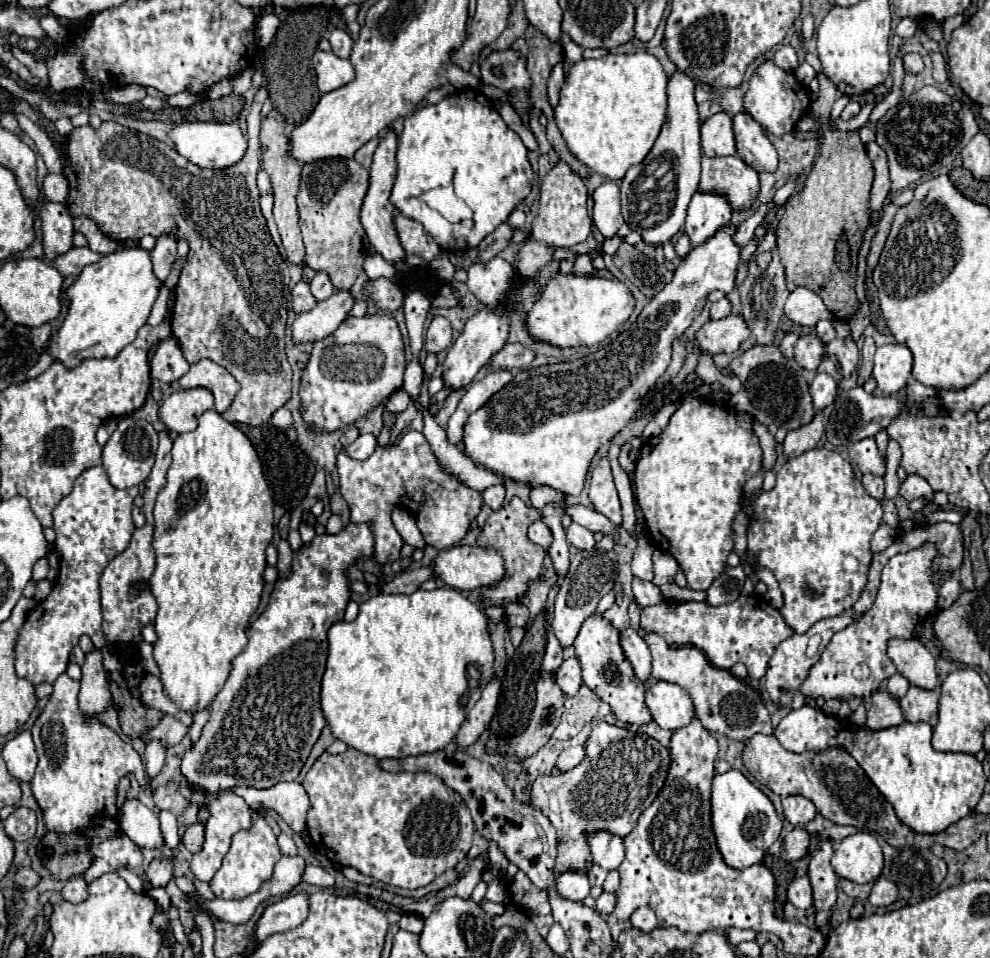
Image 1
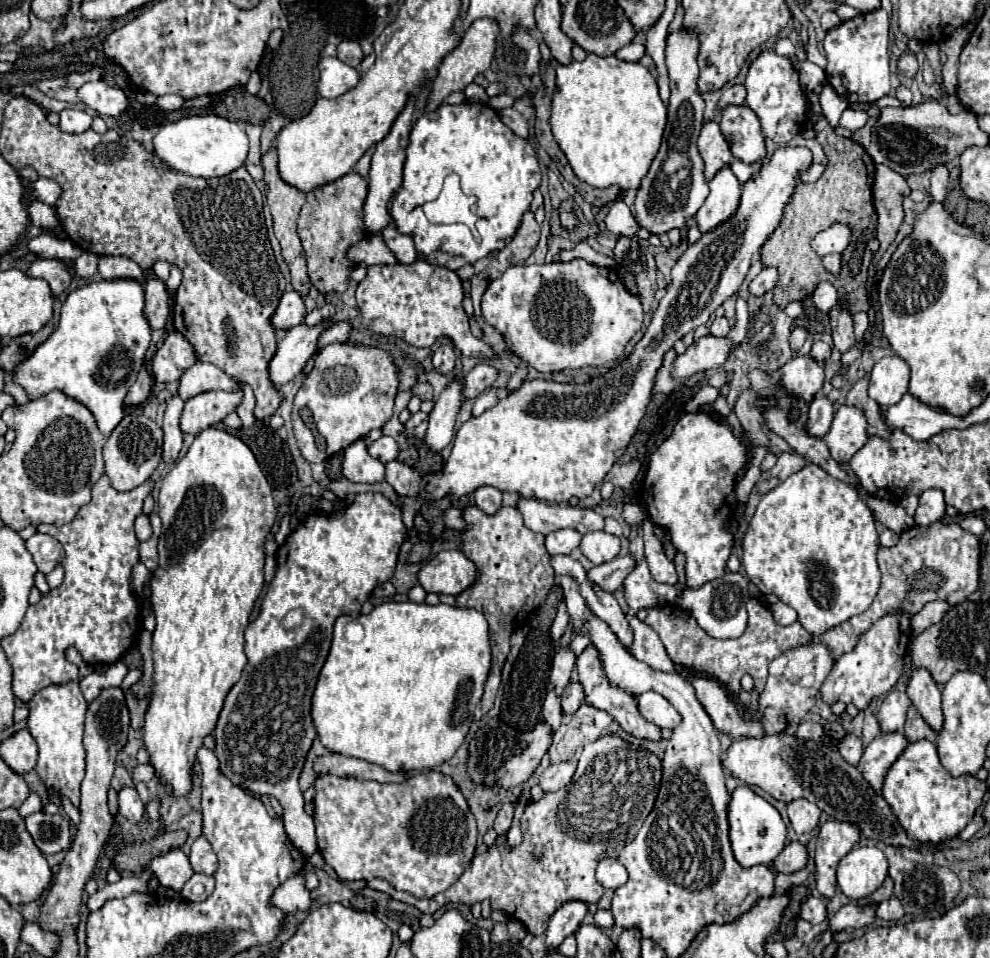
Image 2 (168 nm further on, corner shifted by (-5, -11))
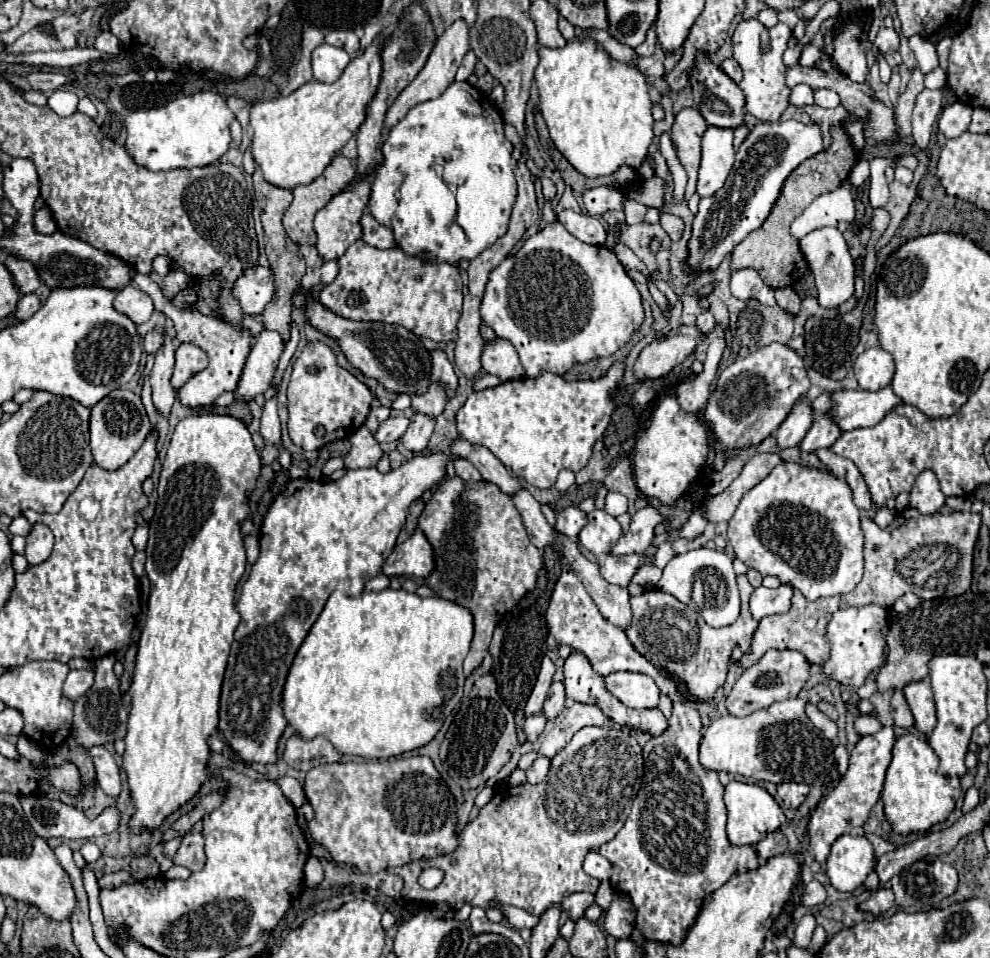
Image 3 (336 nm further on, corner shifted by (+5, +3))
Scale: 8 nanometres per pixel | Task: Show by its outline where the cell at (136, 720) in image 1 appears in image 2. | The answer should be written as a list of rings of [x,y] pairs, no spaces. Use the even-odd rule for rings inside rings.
[[[126,694],[126,704],[130,710],[132,728],[142,728],[144,726],[144,714],[148,708],[148,698],[136,698],[134,694]]]

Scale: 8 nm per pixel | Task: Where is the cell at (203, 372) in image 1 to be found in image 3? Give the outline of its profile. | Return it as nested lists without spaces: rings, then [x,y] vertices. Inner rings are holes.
[[[180,344],[176,350],[176,366],[172,374],[172,386],[182,388],[186,380],[190,380],[194,374],[202,372],[208,366],[208,354],[198,348],[196,344]]]

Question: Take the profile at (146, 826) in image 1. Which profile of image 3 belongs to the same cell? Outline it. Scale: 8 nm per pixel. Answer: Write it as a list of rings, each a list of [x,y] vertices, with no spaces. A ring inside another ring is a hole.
[[[94,746],[90,750],[96,766],[96,780],[108,796],[118,796],[122,792],[122,776],[112,754],[104,746]]]

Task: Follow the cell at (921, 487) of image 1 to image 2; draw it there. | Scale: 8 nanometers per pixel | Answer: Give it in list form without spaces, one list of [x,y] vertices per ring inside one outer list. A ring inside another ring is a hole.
[[[930,488],[920,496],[920,506],[914,514],[914,520],[918,526],[930,526],[932,522],[938,522],[944,514],[946,514],[946,502],[942,490]]]

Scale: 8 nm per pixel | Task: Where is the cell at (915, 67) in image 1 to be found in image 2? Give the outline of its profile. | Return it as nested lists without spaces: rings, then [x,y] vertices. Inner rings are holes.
[[[904,52],[900,58],[898,58],[898,72],[908,76],[908,78],[914,78],[918,70],[918,62],[916,62],[916,56],[910,54],[910,52]]]

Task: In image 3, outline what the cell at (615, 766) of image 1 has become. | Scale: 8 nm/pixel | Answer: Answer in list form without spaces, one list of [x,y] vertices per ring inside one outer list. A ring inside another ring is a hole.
[[[586,726],[582,730],[578,730],[574,734],[574,738],[566,744],[566,748],[562,752],[558,752],[554,758],[552,758],[552,764],[550,764],[550,772],[546,776],[544,782],[532,786],[532,784],[520,784],[520,786],[504,786],[504,788],[498,788],[494,798],[484,806],[480,808],[480,814],[476,816],[476,820],[472,820],[460,834],[458,834],[458,848],[446,856],[438,856],[434,860],[416,860],[416,862],[410,862],[410,864],[404,864],[400,868],[396,868],[396,874],[404,880],[404,888],[402,888],[402,896],[412,902],[426,902],[426,904],[436,904],[436,902],[448,902],[450,906],[454,908],[462,908],[464,902],[472,904],[472,906],[482,906],[482,908],[490,908],[494,902],[502,902],[502,904],[512,904],[512,906],[518,906],[518,908],[524,908],[526,912],[534,914],[534,916],[540,916],[546,908],[550,908],[552,904],[558,904],[562,902],[566,896],[574,894],[574,892],[596,892],[598,890],[598,884],[600,880],[588,876],[584,870],[582,870],[582,862],[584,862],[584,856],[592,850],[592,848],[600,848],[602,844],[606,844],[608,840],[612,840],[616,836],[616,832],[624,826],[628,814],[630,814],[630,808],[632,808],[632,798],[638,794],[640,790],[640,784],[642,784],[642,776],[644,776],[644,762],[642,762],[642,748],[640,744],[636,742],[636,738],[632,738],[630,734],[624,734],[622,728],[602,728],[602,726]],[[426,868],[440,868],[444,870],[444,880],[440,882],[438,888],[434,890],[424,890],[420,884],[418,884],[418,876],[422,870]]]

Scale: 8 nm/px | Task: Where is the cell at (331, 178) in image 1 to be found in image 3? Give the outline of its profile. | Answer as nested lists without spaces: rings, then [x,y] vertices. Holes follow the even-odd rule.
[[[336,154],[334,160],[330,162],[330,166],[310,184],[306,186],[296,186],[292,192],[294,192],[294,200],[290,204],[290,208],[286,210],[284,214],[284,228],[288,232],[288,236],[298,244],[306,244],[306,246],[316,246],[316,232],[314,232],[314,216],[318,210],[322,210],[336,194],[344,192],[346,186],[350,186],[356,178],[356,168],[352,164],[350,158],[342,156],[342,154]]]

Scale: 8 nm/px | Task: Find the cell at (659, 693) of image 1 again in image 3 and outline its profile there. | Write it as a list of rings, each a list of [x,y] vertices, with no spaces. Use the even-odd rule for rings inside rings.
[[[614,672],[604,678],[606,688],[628,708],[658,708],[660,690],[646,674]]]

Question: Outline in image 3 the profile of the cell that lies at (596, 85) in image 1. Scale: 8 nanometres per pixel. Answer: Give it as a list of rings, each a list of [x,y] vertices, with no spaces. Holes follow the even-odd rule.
[[[574,38],[564,48],[540,46],[538,58],[538,106],[562,156],[588,178],[612,174],[620,166],[638,170],[646,158],[654,124],[648,84],[640,68],[610,58],[594,38]]]

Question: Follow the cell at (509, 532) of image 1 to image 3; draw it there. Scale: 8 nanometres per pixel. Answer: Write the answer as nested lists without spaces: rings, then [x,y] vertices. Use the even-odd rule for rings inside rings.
[[[446,478],[426,504],[418,520],[434,548],[436,568],[426,578],[426,584],[436,596],[470,608],[474,616],[474,640],[464,660],[464,666],[480,666],[488,654],[492,632],[498,624],[496,604],[510,598],[510,586],[524,586],[524,594],[536,588],[538,572],[542,568],[542,552],[530,544],[520,512],[514,508],[510,496],[494,484],[464,482],[462,478]]]

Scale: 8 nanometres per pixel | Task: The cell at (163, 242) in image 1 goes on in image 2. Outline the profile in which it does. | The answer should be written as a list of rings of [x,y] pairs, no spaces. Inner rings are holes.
[[[160,278],[148,280],[144,288],[144,316],[148,318],[150,328],[152,330],[164,328],[168,314],[170,314],[170,306],[168,306],[166,284]]]

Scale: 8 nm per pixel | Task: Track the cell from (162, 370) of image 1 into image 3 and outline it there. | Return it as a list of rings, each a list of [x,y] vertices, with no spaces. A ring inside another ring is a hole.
[[[158,328],[150,330],[150,332],[144,336],[144,352],[146,352],[146,354],[156,354],[156,352],[160,350],[160,346],[164,344],[164,338],[166,338],[166,334],[164,334],[162,330],[158,330]]]

